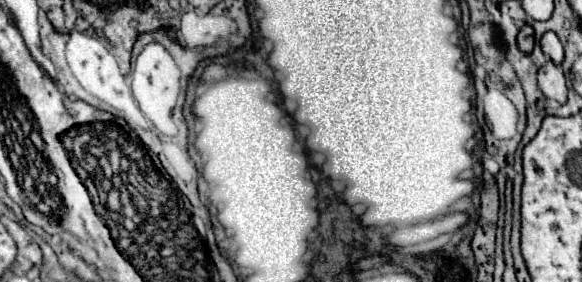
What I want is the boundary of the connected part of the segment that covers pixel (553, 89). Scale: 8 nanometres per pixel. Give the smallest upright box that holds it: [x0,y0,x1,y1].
[538,61,566,103]

